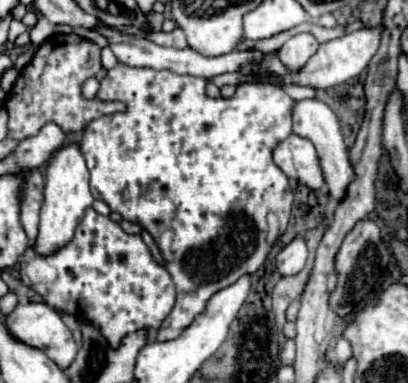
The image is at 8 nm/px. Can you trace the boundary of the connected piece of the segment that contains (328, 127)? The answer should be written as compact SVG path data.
M315 98L313 100L297 100L293 106L293 133L299 134L303 138L309 138L315 144L329 194L331 194L331 198L341 200L349 180L353 180L353 168L349 162L349 152L347 152L343 136L341 136L339 120L333 114L333 110L325 102L315 100Z

